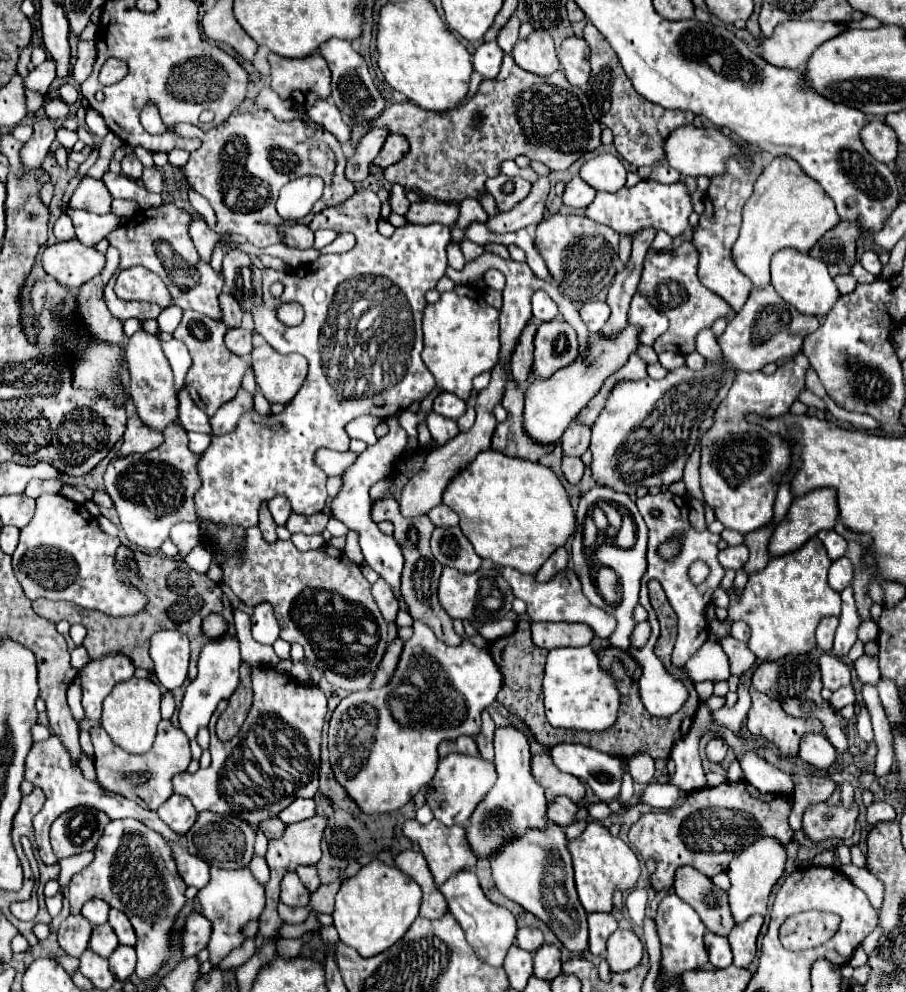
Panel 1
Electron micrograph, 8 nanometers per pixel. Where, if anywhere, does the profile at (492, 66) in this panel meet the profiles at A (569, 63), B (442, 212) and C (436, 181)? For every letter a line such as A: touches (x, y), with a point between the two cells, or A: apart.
A: apart
B: apart
C: touches (499, 69)

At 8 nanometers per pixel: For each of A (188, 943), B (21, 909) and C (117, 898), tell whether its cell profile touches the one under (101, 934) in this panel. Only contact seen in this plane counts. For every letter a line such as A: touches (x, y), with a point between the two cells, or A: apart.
A: apart
B: apart
C: apart

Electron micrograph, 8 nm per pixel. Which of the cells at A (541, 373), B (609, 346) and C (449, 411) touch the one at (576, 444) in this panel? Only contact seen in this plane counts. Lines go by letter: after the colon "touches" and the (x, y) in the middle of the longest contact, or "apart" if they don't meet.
A: apart
B: touches (565, 427)
C: apart

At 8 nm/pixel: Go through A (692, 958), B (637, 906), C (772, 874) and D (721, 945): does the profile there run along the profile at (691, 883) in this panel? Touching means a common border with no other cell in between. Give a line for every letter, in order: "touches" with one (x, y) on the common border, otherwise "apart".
A: touches (691, 908)
B: apart
C: touches (729, 908)
D: touches (715, 933)

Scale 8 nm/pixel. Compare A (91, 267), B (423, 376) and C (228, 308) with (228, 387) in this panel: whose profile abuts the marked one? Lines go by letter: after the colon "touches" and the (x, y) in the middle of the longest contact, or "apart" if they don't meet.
A: apart
B: touches (195, 402)
C: touches (224, 323)

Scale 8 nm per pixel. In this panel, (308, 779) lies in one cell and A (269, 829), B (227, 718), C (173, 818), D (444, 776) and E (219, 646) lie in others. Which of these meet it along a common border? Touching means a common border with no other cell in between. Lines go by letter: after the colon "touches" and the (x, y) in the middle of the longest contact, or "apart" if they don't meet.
A: touches (264, 820)
B: touches (238, 730)
C: touches (189, 800)
D: apart
E: touches (211, 715)

